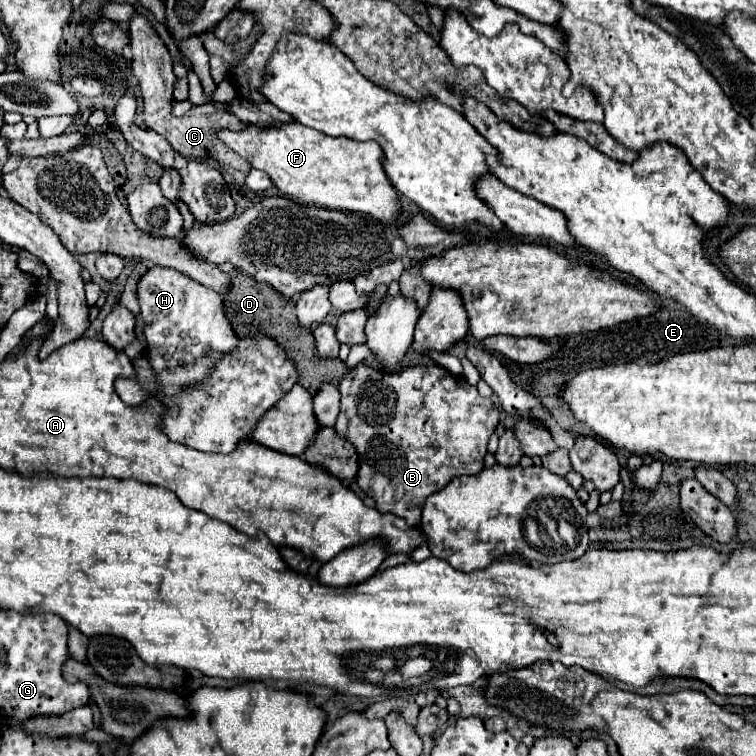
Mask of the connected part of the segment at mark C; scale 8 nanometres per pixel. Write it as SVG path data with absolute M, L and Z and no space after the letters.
M133 13L129 19L129 33L131 33L131 69L135 73L135 77L139 79L141 85L141 95L143 95L143 121L149 129L153 129L155 133L163 135L171 147L181 153L183 157L193 157L193 159L203 159L205 161L213 161L217 165L231 165L243 173L249 173L249 163L245 163L245 159L241 159L237 153L233 153L229 147L225 147L225 143L221 143L215 135L217 129L225 127L225 129L235 129L241 131L245 127L243 121L239 121L235 115L225 115L221 113L221 121L213 121L209 119L209 115L203 113L193 113L193 109L189 113L185 113L183 117L173 117L171 115L171 107L173 107L173 87L175 87L175 75L173 75L173 57L165 45L165 41L157 35L155 27L151 25L151 21L147 19L147 15L143 13Z

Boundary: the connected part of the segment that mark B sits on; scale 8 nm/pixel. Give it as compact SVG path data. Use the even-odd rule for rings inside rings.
M359 363L339 383L339 391L341 391L341 413L337 417L335 431L337 431L337 435L341 435L343 439L349 439L357 447L357 453L359 453L359 473L357 473L357 479L355 481L357 481L357 485L369 497L375 499L377 509L381 513L393 513L397 517L403 517L409 527L415 527L421 521L421 509L425 505L425 499L431 493L441 491L455 477L461 477L461 475L477 475L483 469L483 457L487 455L487 441L495 433L495 425L499 421L499 411L497 411L497 407L493 407L495 405L493 399L481 397L477 393L477 387L469 385L465 381L465 377L461 377L461 375L455 377L455 375L447 373L447 369L443 369L439 365L415 365L415 367L401 367L401 369L395 369L395 371L381 371L381 369L373 369L373 367L367 367L363 363Z

